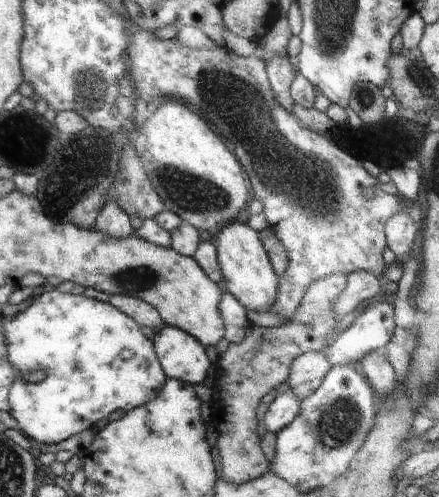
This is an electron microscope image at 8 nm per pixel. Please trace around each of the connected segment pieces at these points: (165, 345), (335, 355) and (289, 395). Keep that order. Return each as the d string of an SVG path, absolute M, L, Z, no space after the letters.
M168 325L155 334L153 343L166 378L180 380L193 387L203 384L211 363L203 344L187 332Z
M378 298L371 302L366 312L362 311L353 324L348 327L330 348L326 350L328 360L332 366L344 364L358 369L359 362L370 353L383 352L385 345L393 336L395 324L393 322L393 307L386 303L383 298Z
M292 388L280 392L269 404L268 411L264 416L264 426L270 432L278 432L286 428L300 412L300 402L302 399L292 392Z

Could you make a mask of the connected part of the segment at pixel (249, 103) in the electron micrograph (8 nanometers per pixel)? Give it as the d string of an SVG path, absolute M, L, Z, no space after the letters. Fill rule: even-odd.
M129 18L129 21L133 24L133 33L131 36L131 47L128 47L129 62L132 63L132 72L130 78L134 82L134 97L142 97L147 103L150 103L154 96L166 96L167 98L176 98L186 102L188 105L198 106L197 111L201 114L201 117L209 124L210 128L220 136L224 142L226 142L233 154L237 158L237 161L242 166L242 171L246 174L246 180L248 181L249 188L252 192L251 196L262 203L264 216L268 221L268 228L274 233L274 236L280 240L282 246L286 249L289 263L286 272L278 277L278 300L276 304L272 304L270 308L274 314L280 314L280 316L290 316L292 312L300 306L302 298L307 288L312 283L319 281L322 277L332 273L350 274L356 271L366 271L374 276L380 276L386 270L382 254L387 249L387 240L385 237L385 224L392 216L404 210L405 204L402 202L398 195L392 195L386 193L379 186L379 182L375 176L375 170L366 163L363 163L350 155L344 149L339 147L331 135L320 134L309 129L308 126L304 126L297 117L285 109L274 96L272 89L269 85L267 72L265 69L265 61L260 60L255 54L249 57L237 56L234 51L231 51L227 47L214 47L210 49L189 49L188 47L178 45L175 40L170 41L155 41L153 39L152 31L144 31L138 28L134 20ZM372 186L376 190L376 197L373 200L366 200L361 197L361 189Z

